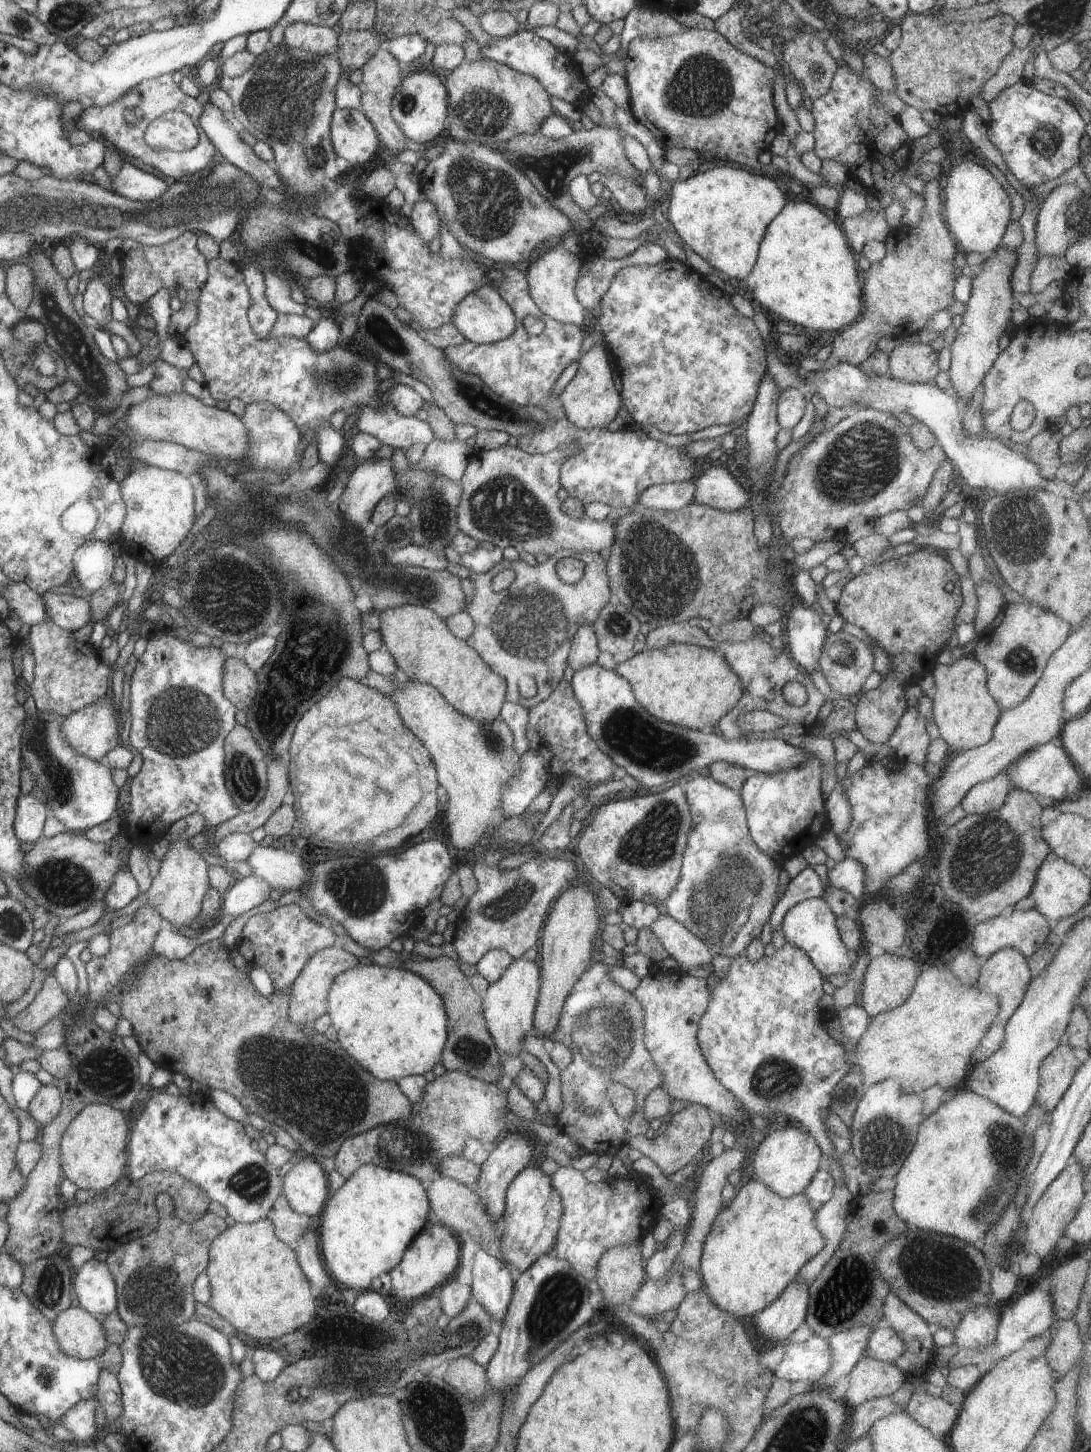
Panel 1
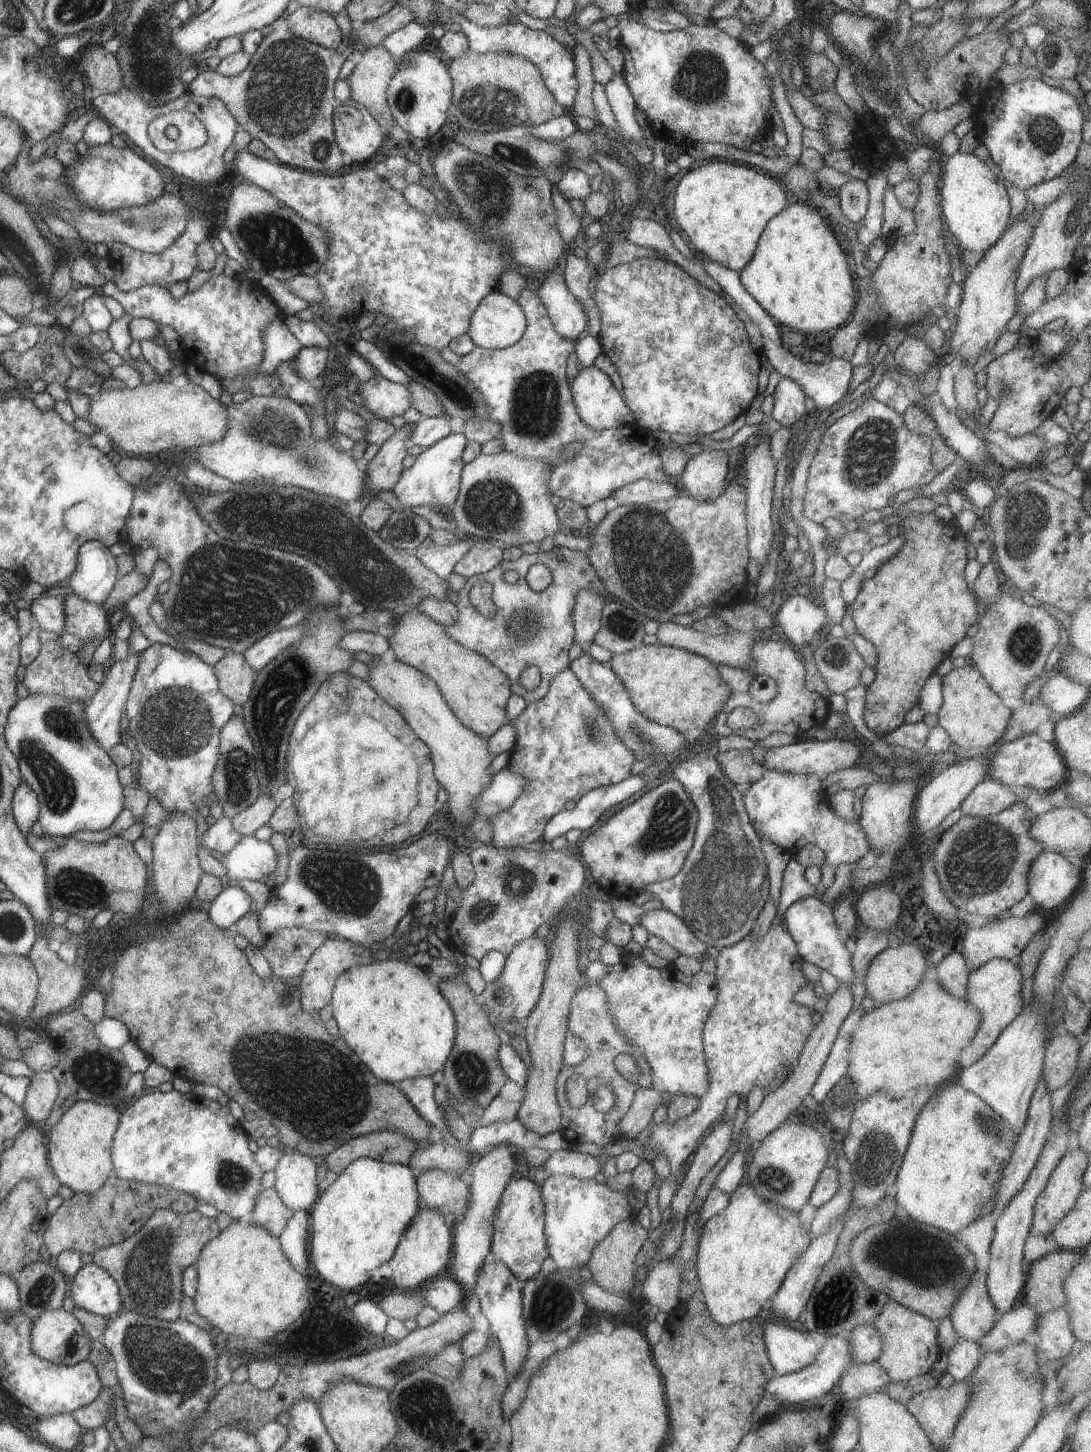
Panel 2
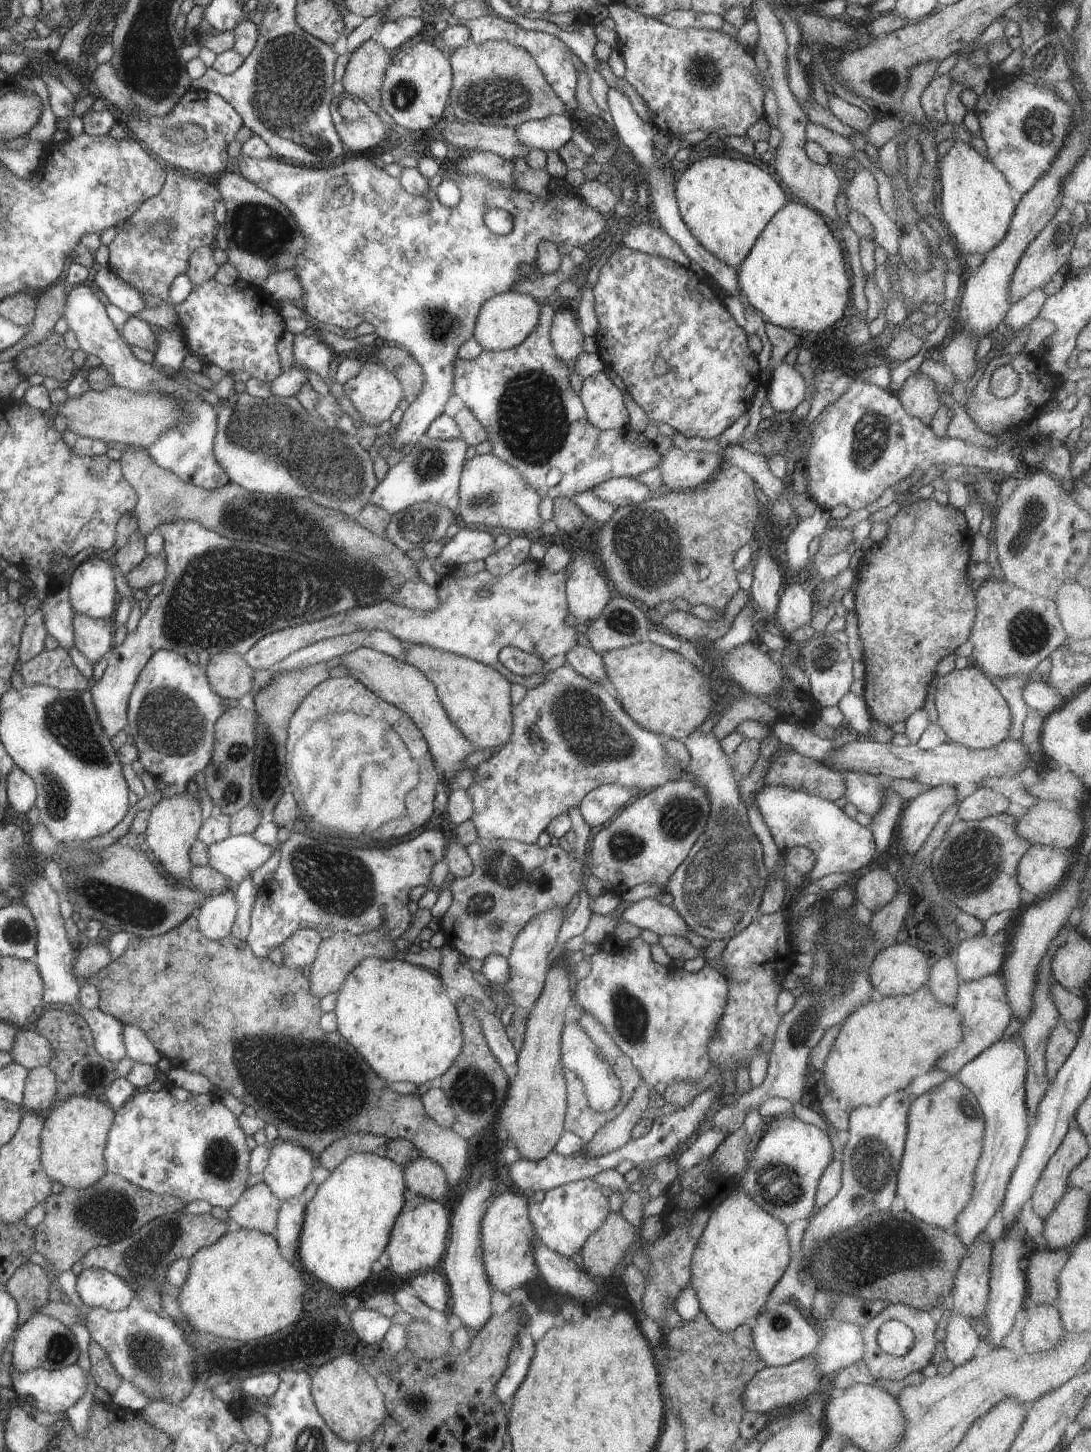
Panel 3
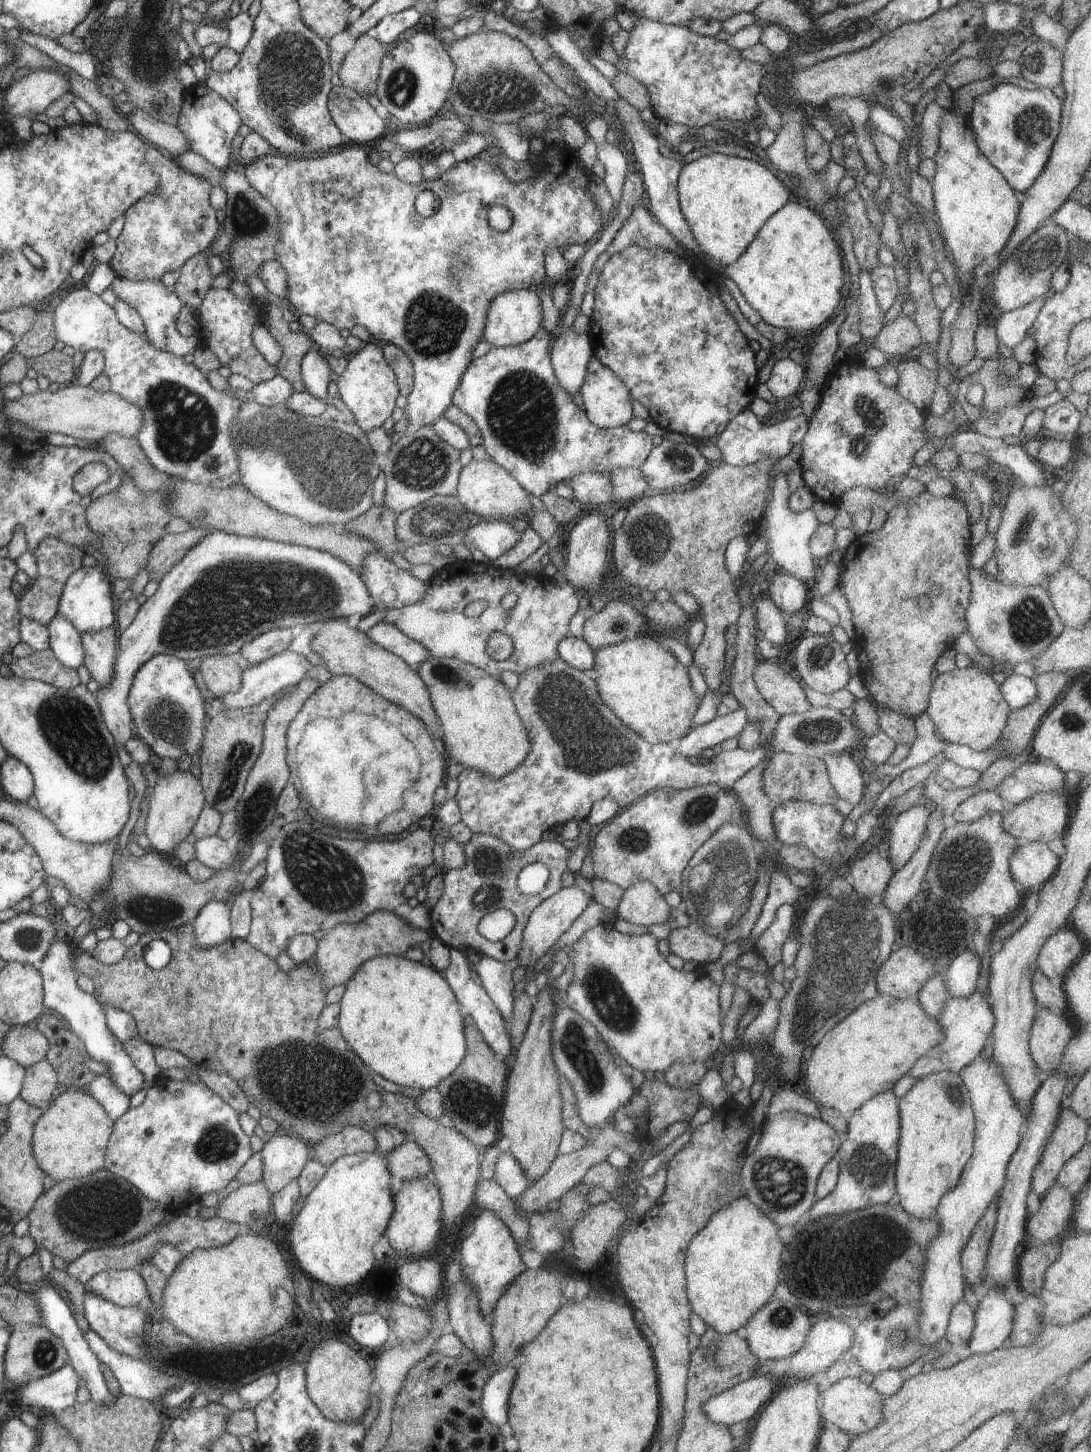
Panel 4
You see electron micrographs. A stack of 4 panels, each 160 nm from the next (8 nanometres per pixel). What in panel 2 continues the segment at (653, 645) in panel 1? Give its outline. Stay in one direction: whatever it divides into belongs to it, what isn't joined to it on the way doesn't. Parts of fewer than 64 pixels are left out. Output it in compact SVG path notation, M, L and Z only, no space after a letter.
M672 621L662 623L656 633L659 645L670 645L704 655L717 666L728 663L743 669L753 663L751 646L758 637L758 634L736 632L722 636L707 635L690 625L683 626Z

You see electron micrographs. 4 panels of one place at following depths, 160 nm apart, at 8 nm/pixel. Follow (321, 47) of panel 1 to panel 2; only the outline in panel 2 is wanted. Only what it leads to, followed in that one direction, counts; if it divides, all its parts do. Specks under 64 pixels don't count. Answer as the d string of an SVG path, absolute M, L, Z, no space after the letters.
M296 6L286 17L288 33L330 50L342 42L342 32L330 14L312 7Z

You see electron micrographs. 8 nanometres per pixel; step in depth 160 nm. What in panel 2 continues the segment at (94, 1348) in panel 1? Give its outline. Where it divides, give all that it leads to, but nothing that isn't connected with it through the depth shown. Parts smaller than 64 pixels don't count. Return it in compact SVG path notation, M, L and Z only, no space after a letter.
M65 1309L48 1311L34 1320L31 1345L33 1353L40 1358L61 1365L75 1365L80 1360L87 1360L91 1354L91 1337L83 1323Z

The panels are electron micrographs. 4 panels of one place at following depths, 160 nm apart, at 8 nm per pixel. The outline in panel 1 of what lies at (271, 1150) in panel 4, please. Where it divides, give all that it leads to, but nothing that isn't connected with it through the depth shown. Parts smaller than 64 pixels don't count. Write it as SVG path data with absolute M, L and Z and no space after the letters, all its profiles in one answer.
M303 1155L303 1160L283 1176L283 1194L301 1215L318 1221L328 1200L328 1178L322 1166Z

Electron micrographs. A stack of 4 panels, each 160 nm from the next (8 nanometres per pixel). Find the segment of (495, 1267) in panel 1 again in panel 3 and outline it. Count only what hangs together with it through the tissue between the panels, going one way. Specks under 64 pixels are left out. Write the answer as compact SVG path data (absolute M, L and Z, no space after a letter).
M526 1321L517 1334L515 1345L511 1348L508 1366L495 1386L495 1395L503 1406L520 1388L531 1365L534 1351L535 1341L531 1336L530 1323Z

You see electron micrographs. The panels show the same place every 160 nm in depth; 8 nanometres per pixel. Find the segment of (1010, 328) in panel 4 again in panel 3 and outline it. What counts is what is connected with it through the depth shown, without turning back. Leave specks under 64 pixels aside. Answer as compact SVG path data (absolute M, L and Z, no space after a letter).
M1037 288L1029 292L1026 296L1019 298L1008 309L1005 324L1010 326L1016 334L1019 330L1022 330L1025 326L1029 326L1032 321L1038 317L1038 313L1044 302L1047 301L1047 295L1043 289Z

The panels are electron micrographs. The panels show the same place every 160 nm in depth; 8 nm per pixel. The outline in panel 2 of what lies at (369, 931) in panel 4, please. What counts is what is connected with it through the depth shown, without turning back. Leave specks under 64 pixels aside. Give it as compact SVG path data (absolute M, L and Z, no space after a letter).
M339 937L328 939L322 946L315 950L310 962L301 974L301 982L298 988L301 990L301 1004L305 1011L322 1010L324 1006L331 1004L332 993L335 990L335 982L339 980L339 975L356 965L367 965L374 960L371 957L376 948L363 947L358 943Z

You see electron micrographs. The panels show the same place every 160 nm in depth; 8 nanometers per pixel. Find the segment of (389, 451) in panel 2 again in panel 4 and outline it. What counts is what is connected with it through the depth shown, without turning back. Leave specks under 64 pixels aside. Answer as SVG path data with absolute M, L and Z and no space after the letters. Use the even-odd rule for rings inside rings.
M562 144L547 146L544 156L540 157L536 163L538 168L542 168L542 173L534 172L534 176L522 183L513 183L508 180L501 168L495 167L485 160L478 157L457 162L452 168L441 174L436 180L424 180L419 185L412 185L399 179L393 173L378 172L376 166L368 162L368 156L364 154L362 146L346 146L338 154L328 152L326 156L320 158L306 158L294 160L291 156L282 156L276 152L268 153L256 160L243 162L239 169L245 174L248 182L260 193L265 196L278 210L279 221L281 222L281 233L279 241L275 246L276 258L288 275L289 301L296 308L295 312L300 315L308 314L316 320L335 326L339 331L342 328L352 329L356 324L361 324L367 328L380 344L392 343L399 346L409 356L413 364L414 386L412 392L404 399L403 411L404 417L410 424L418 426L428 426L434 424L443 416L446 409L452 405L455 390L468 365L474 360L474 350L479 342L483 340L483 332L487 324L487 314L491 308L493 298L499 294L504 294L509 290L530 289L539 286L546 278L545 273L545 254L548 248L564 246L564 244L584 244L592 240L605 225L606 218L598 210L592 195L588 192L588 174L586 174L576 151L573 151L568 145ZM432 190L437 194L440 200L440 207L431 217L424 218L418 216L415 209L415 200L422 191ZM493 206L506 207L513 214L512 226L506 232L494 230L489 224L487 214Z

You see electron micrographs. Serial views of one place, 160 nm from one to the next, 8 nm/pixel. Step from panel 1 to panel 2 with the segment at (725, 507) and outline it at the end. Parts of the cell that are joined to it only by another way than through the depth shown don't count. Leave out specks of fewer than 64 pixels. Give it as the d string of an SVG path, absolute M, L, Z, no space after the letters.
M704 447L702 454L688 459L688 464L675 482L686 490L686 494L700 502L717 499L729 485L726 476L733 452Z

